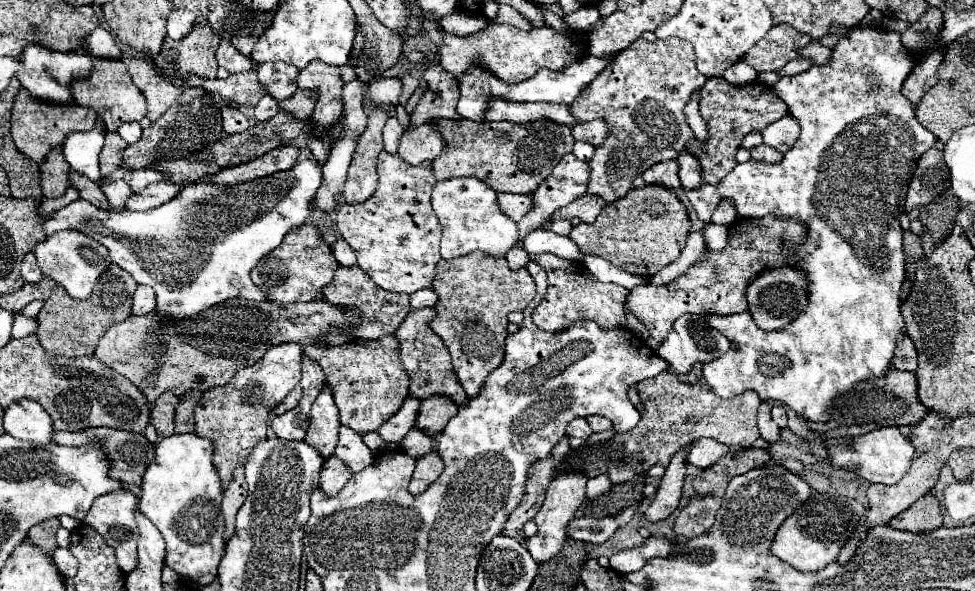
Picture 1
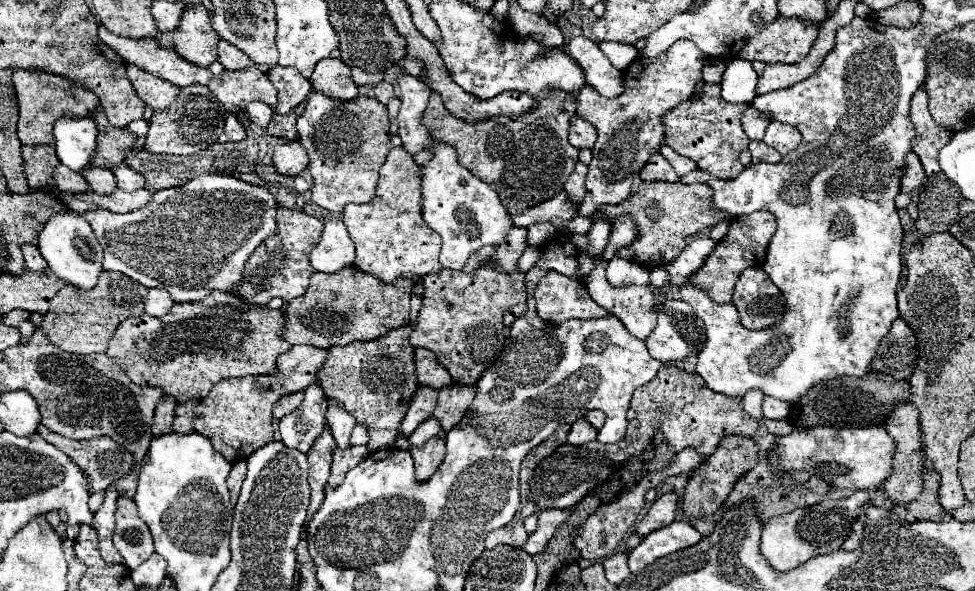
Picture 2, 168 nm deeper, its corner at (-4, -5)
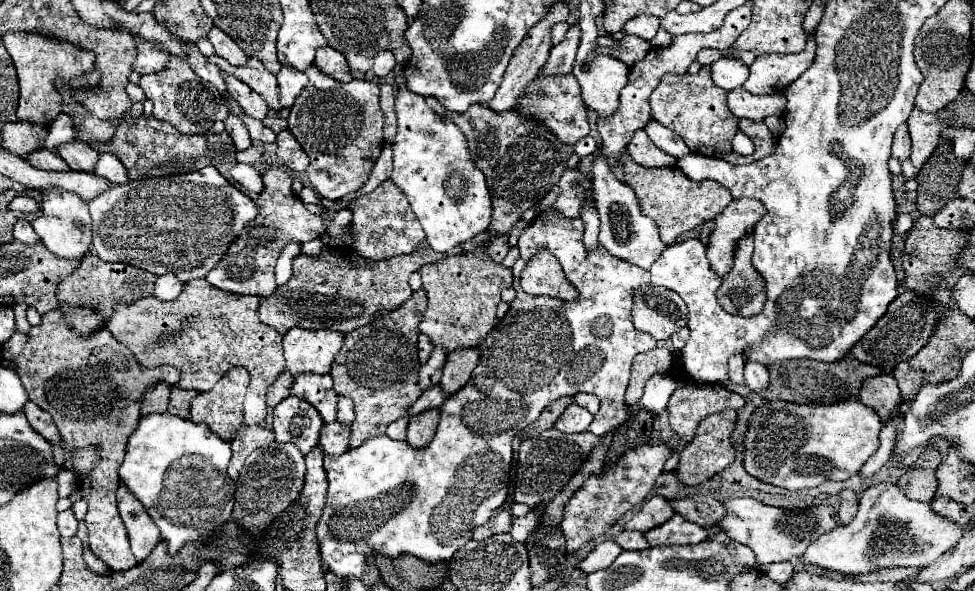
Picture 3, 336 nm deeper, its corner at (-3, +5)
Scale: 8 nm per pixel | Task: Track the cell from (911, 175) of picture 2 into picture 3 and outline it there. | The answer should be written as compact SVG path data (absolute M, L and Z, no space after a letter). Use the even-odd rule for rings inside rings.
M907 124L899 126L895 140L893 140L893 158L897 160L909 160L911 156L911 140L909 140L909 132L907 132Z

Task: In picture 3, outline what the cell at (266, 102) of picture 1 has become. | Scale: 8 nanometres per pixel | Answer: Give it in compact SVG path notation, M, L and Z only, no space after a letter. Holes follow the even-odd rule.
M227 76L225 78L227 82L227 88L229 88L229 94L233 96L233 100L237 100L237 104L247 112L251 114L253 118L259 118L263 120L267 116L267 104L263 100L263 96L259 96L257 92L253 92L249 86L245 86L241 80L237 80L235 76Z

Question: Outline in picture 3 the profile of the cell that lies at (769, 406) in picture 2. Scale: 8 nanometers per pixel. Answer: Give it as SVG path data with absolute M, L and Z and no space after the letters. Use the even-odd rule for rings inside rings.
M745 362L745 384L753 392L769 388L769 372L767 372L767 368L759 366L759 362Z

